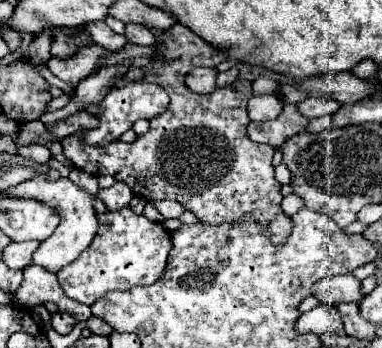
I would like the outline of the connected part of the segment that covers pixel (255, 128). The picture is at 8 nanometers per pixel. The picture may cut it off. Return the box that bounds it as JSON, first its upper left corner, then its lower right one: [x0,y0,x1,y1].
[248,104,310,148]

